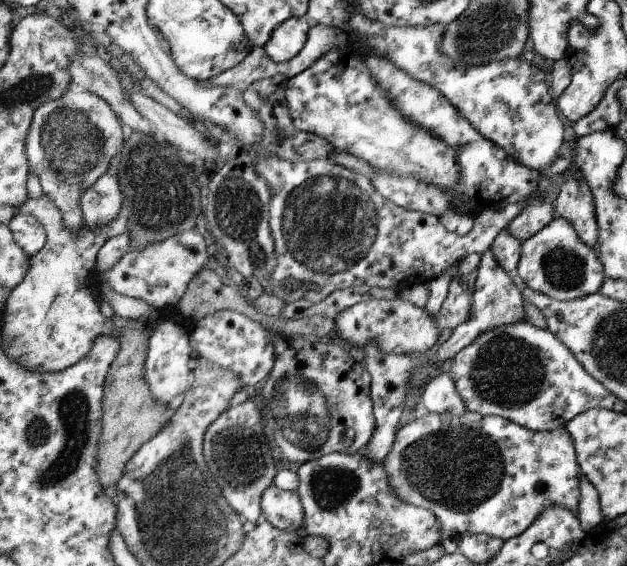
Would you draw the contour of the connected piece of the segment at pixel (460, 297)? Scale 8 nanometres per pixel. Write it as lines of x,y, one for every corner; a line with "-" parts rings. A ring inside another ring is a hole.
455,276
450,281
447,297
445,298
445,301
443,301
441,311
437,315
439,329
443,330
444,328
447,328
453,331
456,327
459,327
461,323
465,323
467,319
471,319
471,317
469,317
469,315
471,315
471,302
472,295
469,292
467,280

